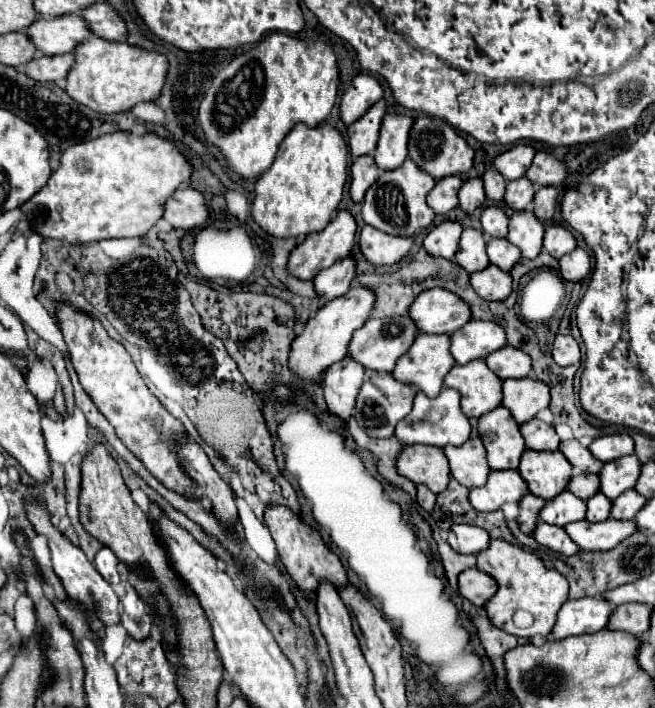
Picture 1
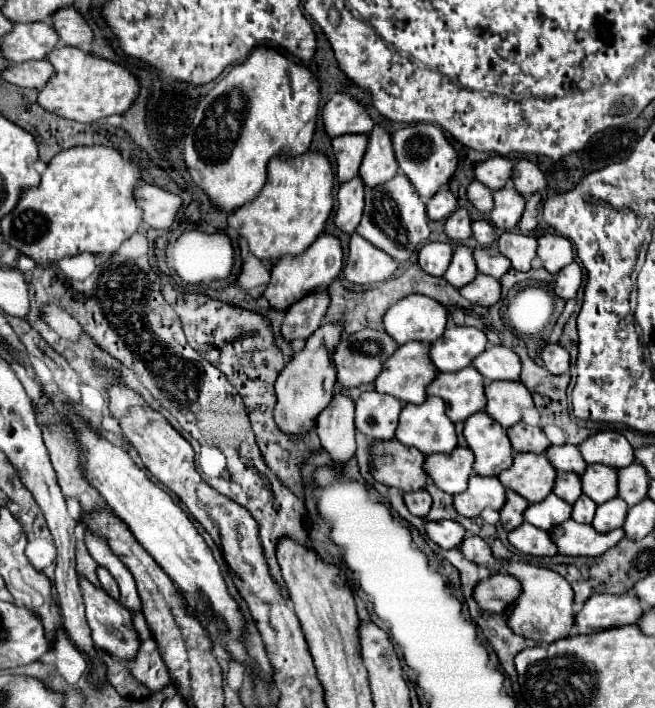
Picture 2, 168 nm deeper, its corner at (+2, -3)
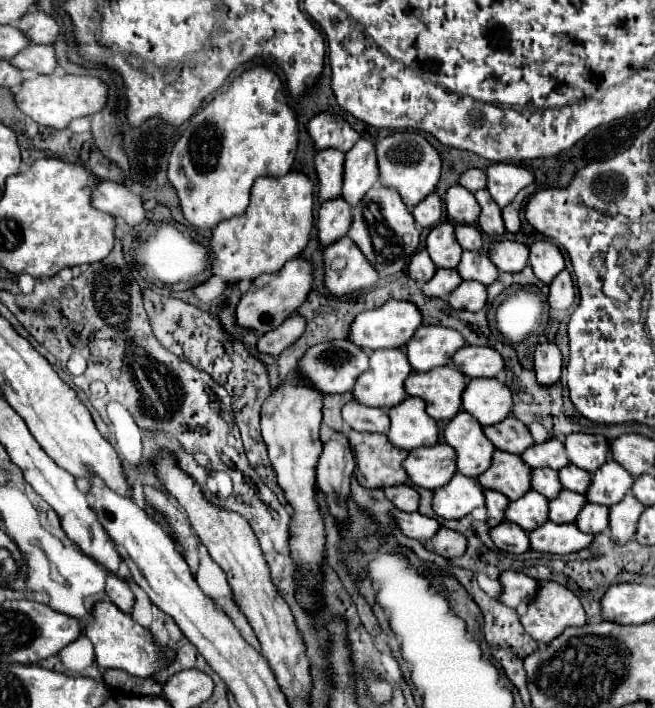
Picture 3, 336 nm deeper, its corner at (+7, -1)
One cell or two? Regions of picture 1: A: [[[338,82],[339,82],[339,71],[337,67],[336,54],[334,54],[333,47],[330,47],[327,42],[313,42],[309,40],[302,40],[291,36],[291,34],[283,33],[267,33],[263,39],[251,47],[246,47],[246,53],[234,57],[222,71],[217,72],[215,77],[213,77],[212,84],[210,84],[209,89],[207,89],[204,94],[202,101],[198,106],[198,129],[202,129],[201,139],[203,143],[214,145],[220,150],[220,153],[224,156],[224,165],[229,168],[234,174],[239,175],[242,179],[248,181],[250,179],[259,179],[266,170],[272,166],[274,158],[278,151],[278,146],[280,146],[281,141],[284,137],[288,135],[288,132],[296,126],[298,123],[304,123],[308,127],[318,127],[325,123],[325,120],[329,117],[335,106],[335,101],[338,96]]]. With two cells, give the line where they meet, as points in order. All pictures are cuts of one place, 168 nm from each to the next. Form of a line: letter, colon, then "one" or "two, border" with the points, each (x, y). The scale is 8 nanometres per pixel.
A: one

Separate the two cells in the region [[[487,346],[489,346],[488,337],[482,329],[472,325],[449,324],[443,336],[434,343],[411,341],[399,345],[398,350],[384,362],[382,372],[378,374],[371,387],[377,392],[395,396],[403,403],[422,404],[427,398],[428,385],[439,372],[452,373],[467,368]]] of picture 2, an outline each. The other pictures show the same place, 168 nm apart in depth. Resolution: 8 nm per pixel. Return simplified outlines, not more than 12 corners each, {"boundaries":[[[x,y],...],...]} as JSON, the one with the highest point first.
{"boundaries":[[[449,324],[430,343],[438,373],[472,365],[487,346],[482,329]],[[411,341],[384,362],[371,387],[422,404],[438,374],[430,344]]]}

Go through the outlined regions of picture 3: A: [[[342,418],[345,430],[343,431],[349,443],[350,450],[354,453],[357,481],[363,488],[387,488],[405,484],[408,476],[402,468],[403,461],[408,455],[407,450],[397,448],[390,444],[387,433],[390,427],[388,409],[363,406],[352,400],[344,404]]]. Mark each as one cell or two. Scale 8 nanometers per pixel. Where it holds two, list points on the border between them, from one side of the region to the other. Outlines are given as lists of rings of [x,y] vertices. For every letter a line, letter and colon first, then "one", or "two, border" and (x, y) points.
A: two, border (345, 428), (366, 432), (386, 434)

